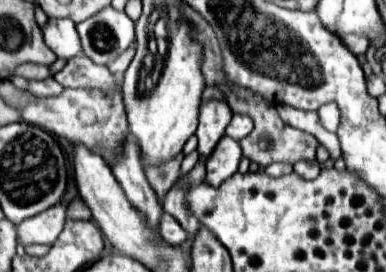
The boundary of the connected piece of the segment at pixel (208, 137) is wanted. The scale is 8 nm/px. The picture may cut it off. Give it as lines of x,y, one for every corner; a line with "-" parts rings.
207,102
201,106
201,112
199,112
199,128
195,132
195,136
199,138
199,146
197,146
197,152
207,158
213,148
217,146
217,142
223,138
225,134
225,128
227,124
231,122
231,108
223,102

